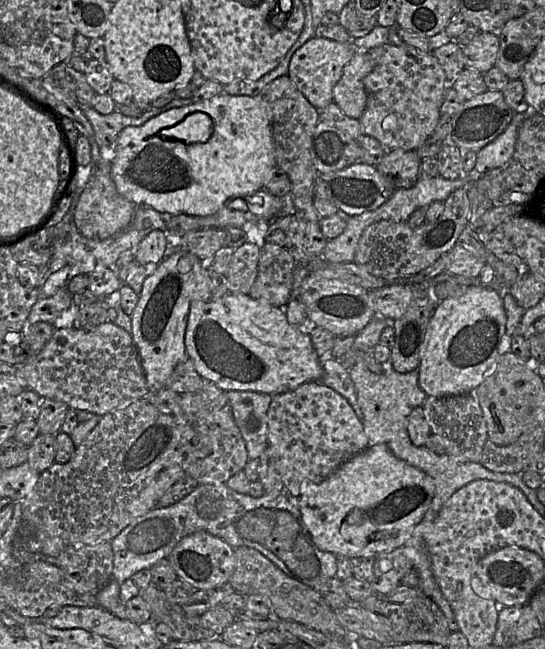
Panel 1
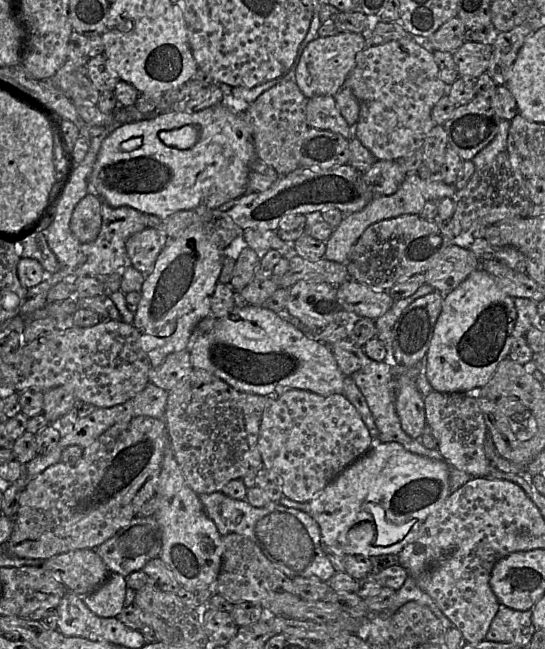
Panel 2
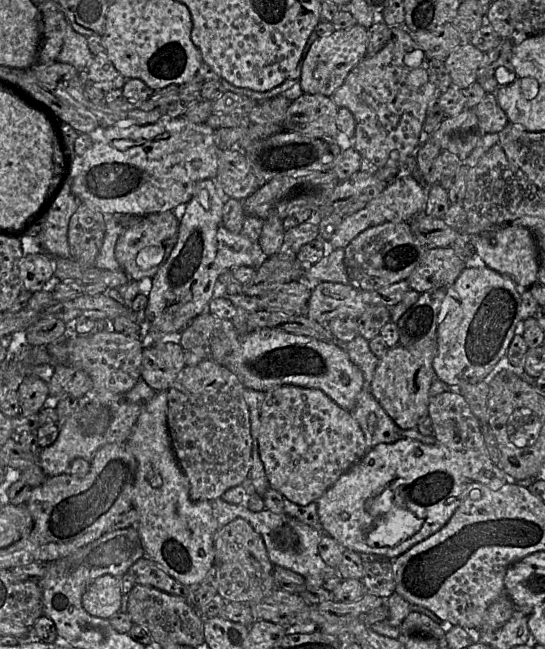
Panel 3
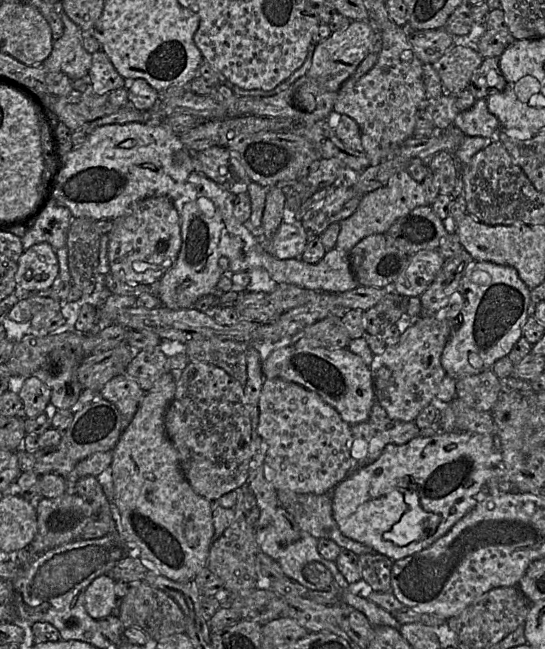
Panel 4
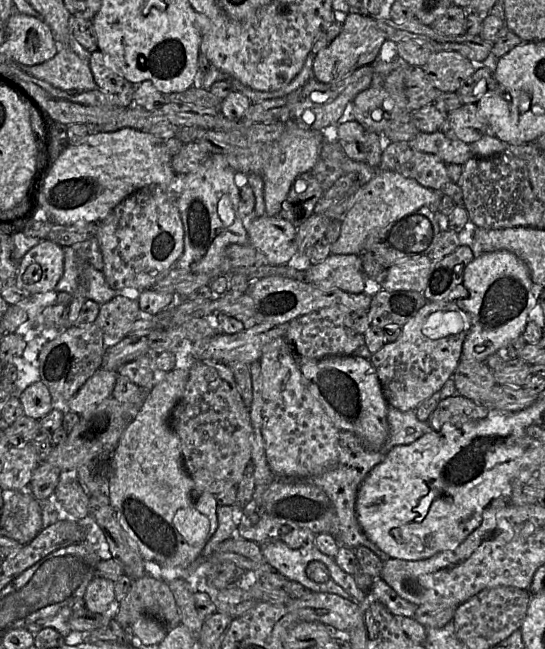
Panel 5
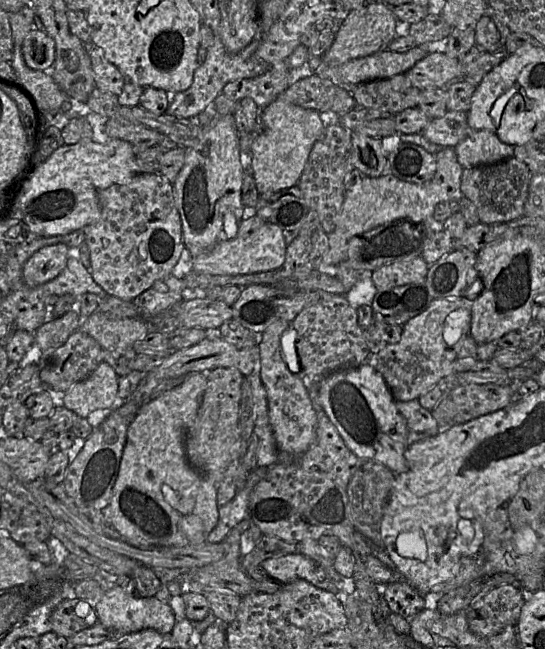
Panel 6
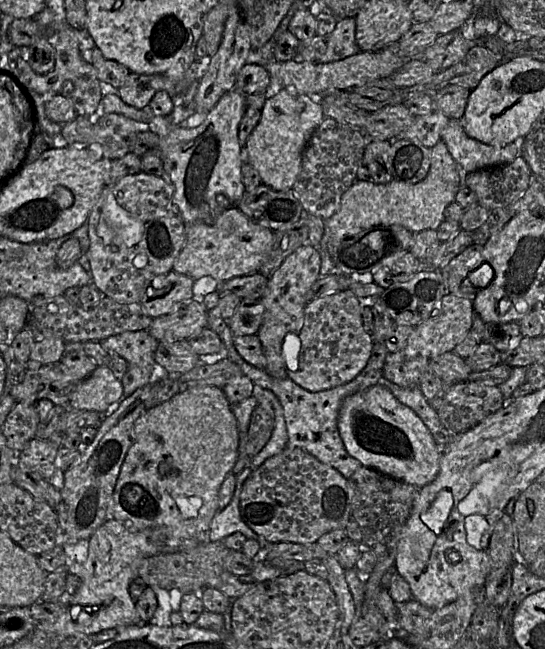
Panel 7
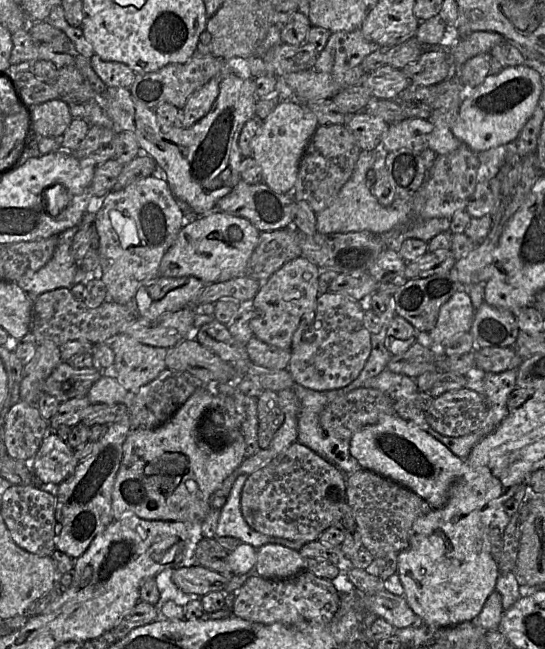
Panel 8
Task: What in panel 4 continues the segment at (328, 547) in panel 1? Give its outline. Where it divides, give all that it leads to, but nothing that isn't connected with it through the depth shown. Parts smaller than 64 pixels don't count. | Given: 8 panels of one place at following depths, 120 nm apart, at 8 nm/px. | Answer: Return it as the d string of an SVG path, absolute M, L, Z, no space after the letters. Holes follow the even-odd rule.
M438 432L431 437L417 436L405 444L388 444L377 460L350 473L342 480L332 492L333 517L340 531L348 538L365 544L380 554L384 554L393 561L415 554L429 547L438 538L446 534L451 527L468 513L476 504L476 495L484 487L492 474L492 469L501 465L501 453L499 451L499 437L497 435L481 435L478 433Z

